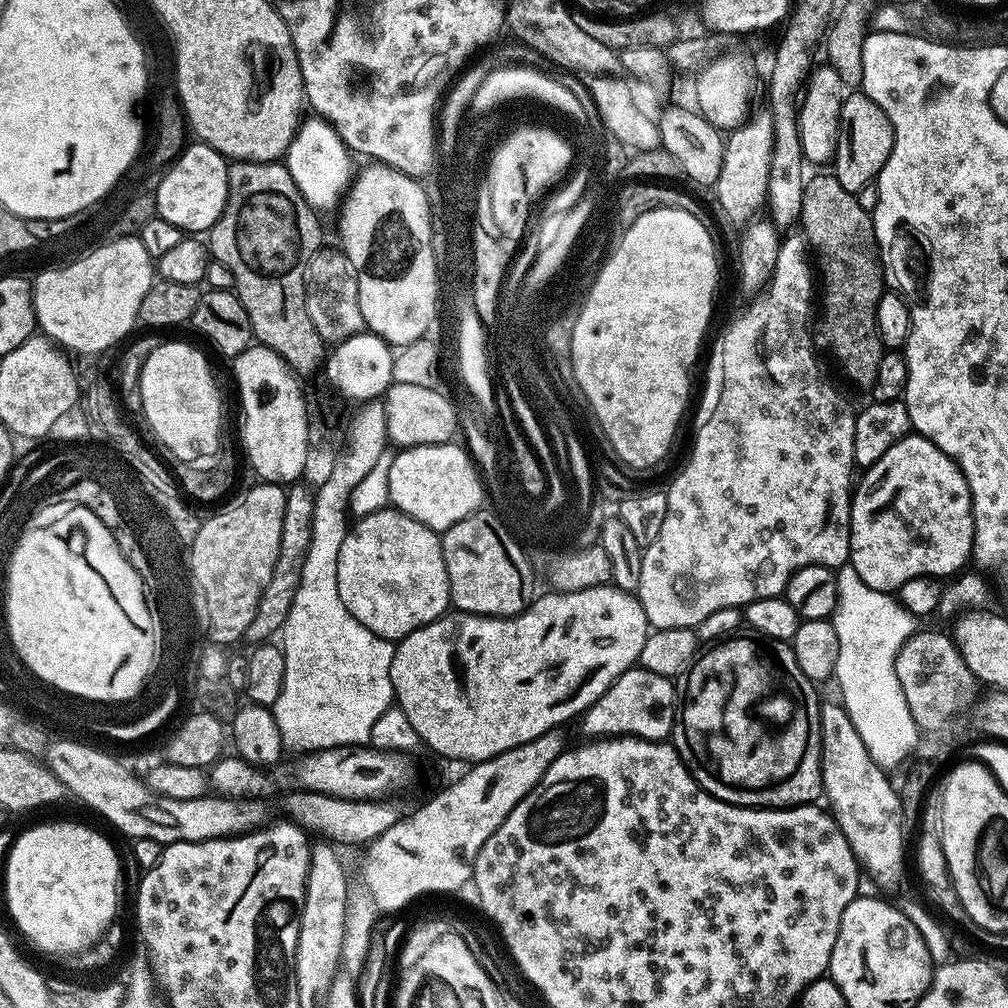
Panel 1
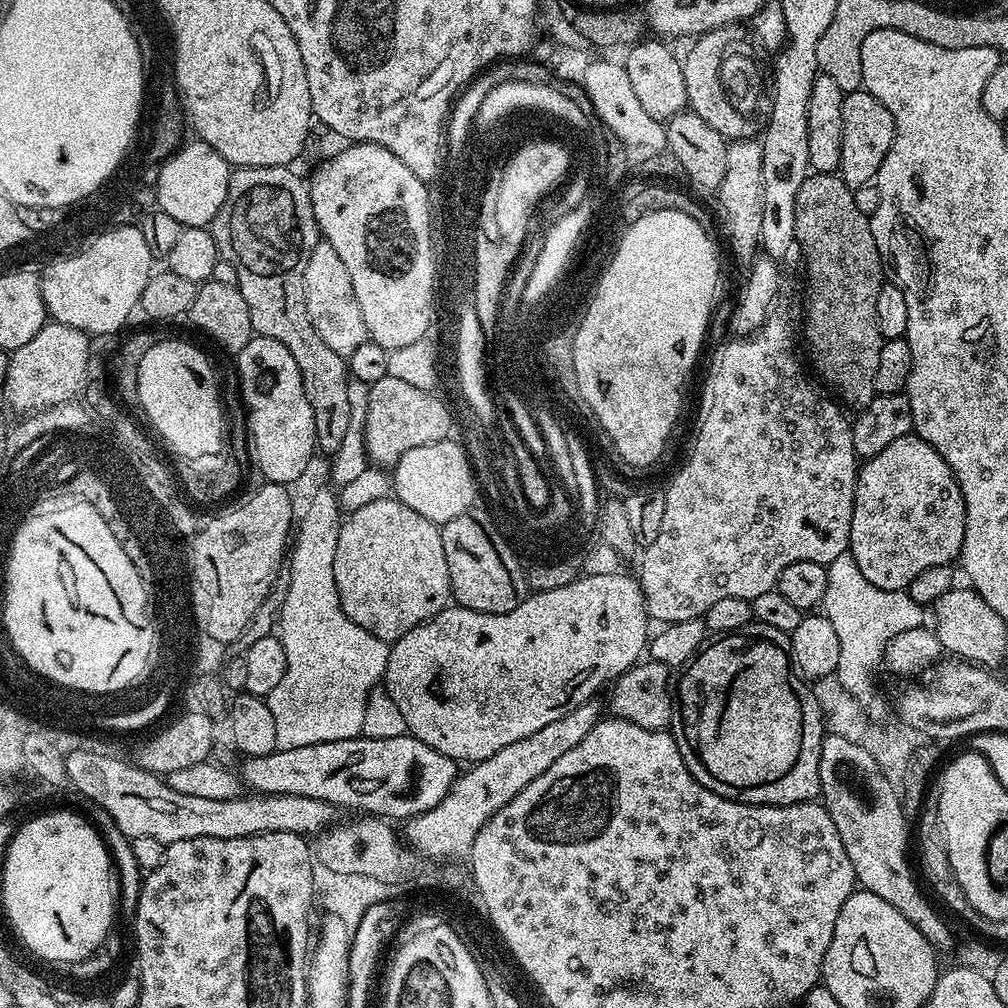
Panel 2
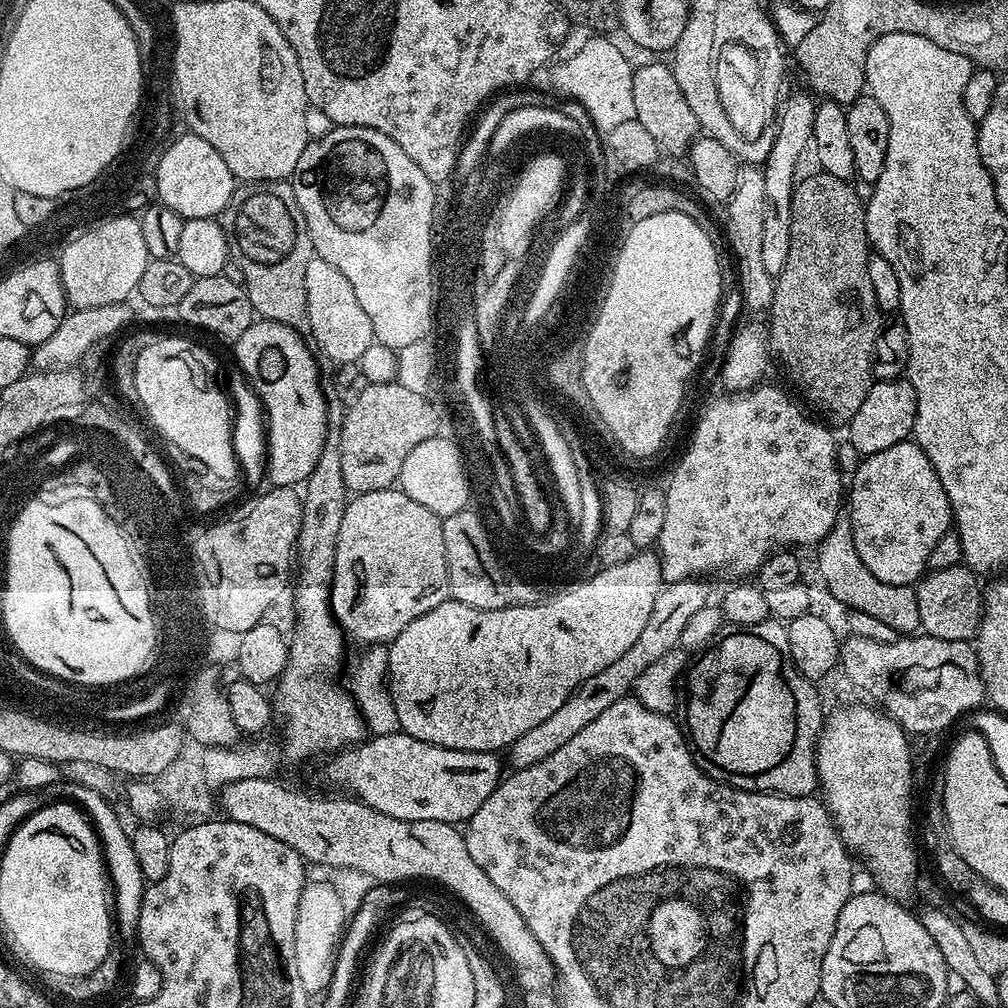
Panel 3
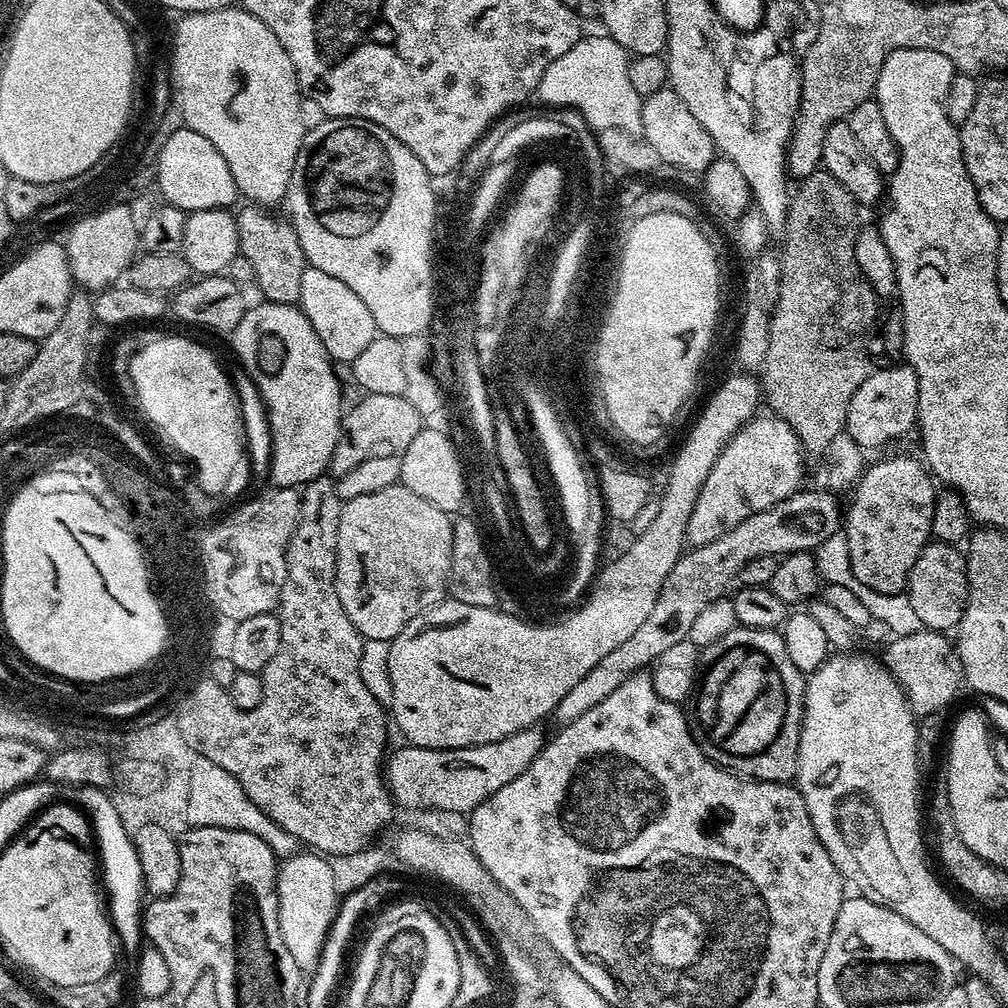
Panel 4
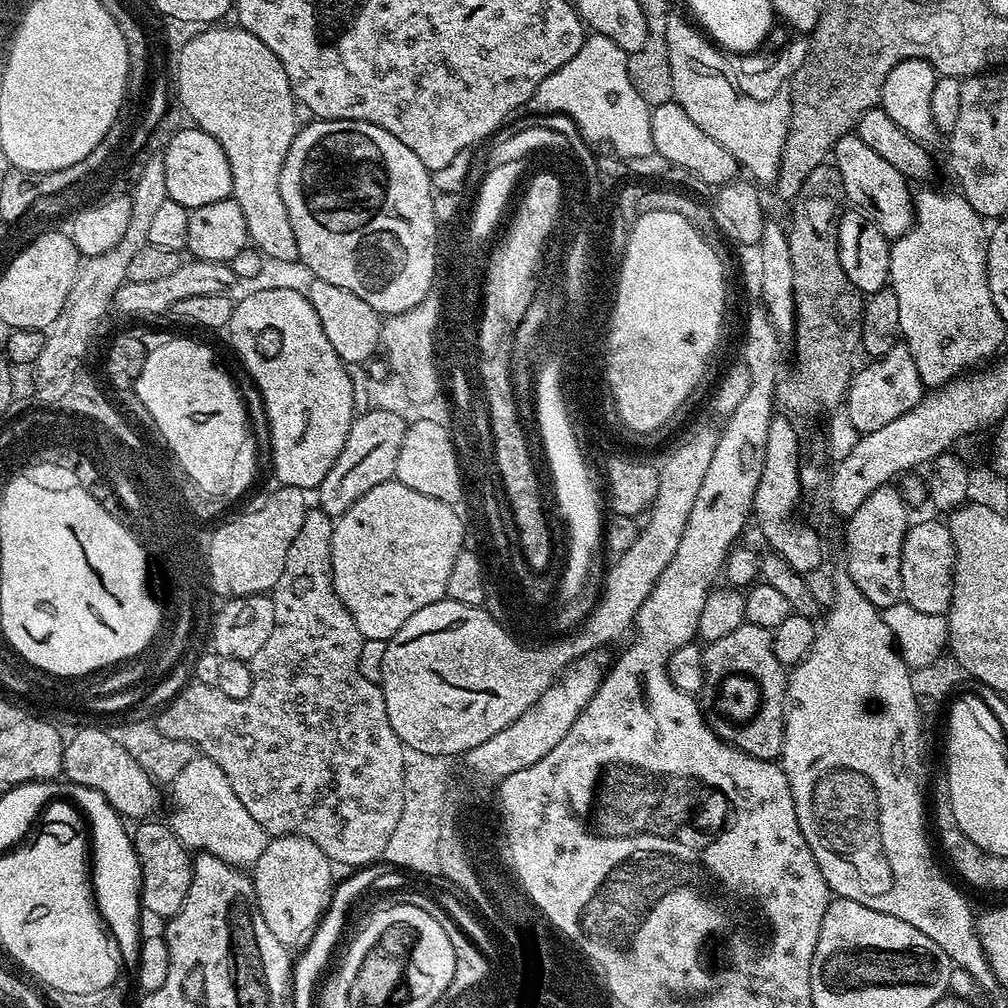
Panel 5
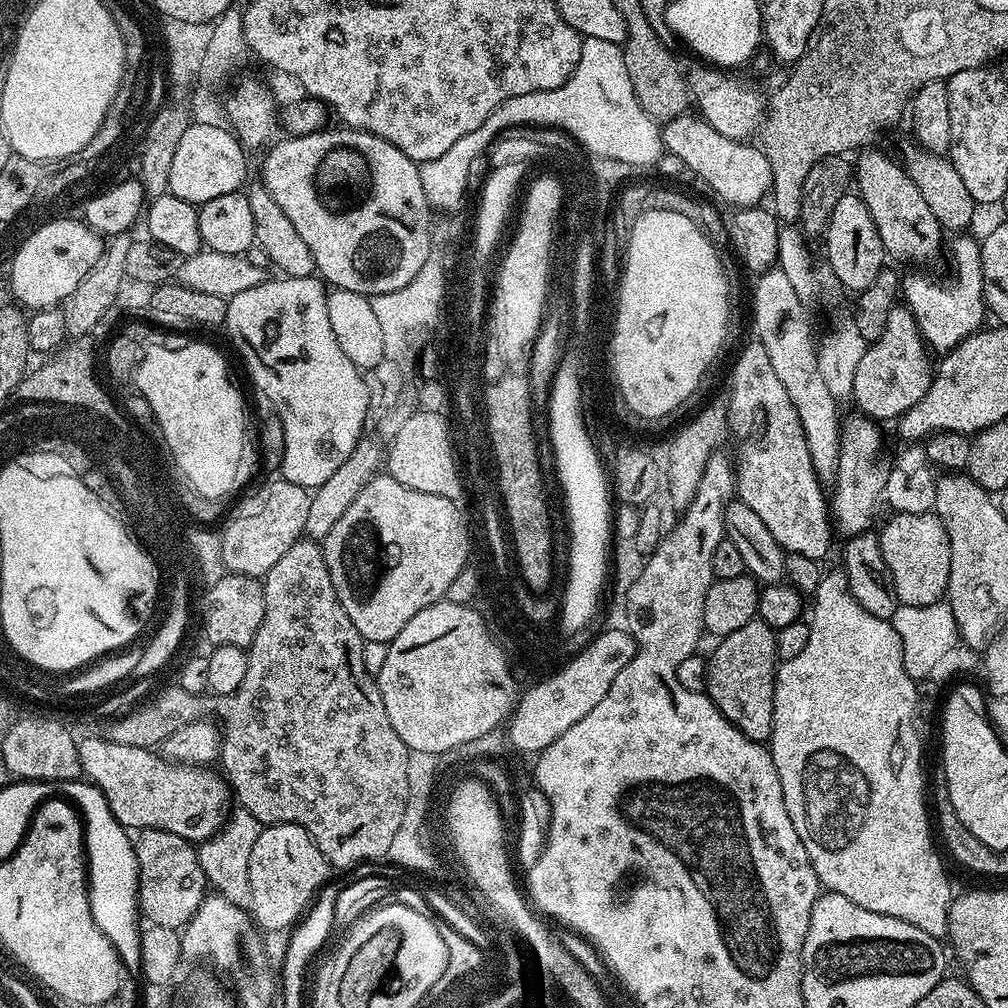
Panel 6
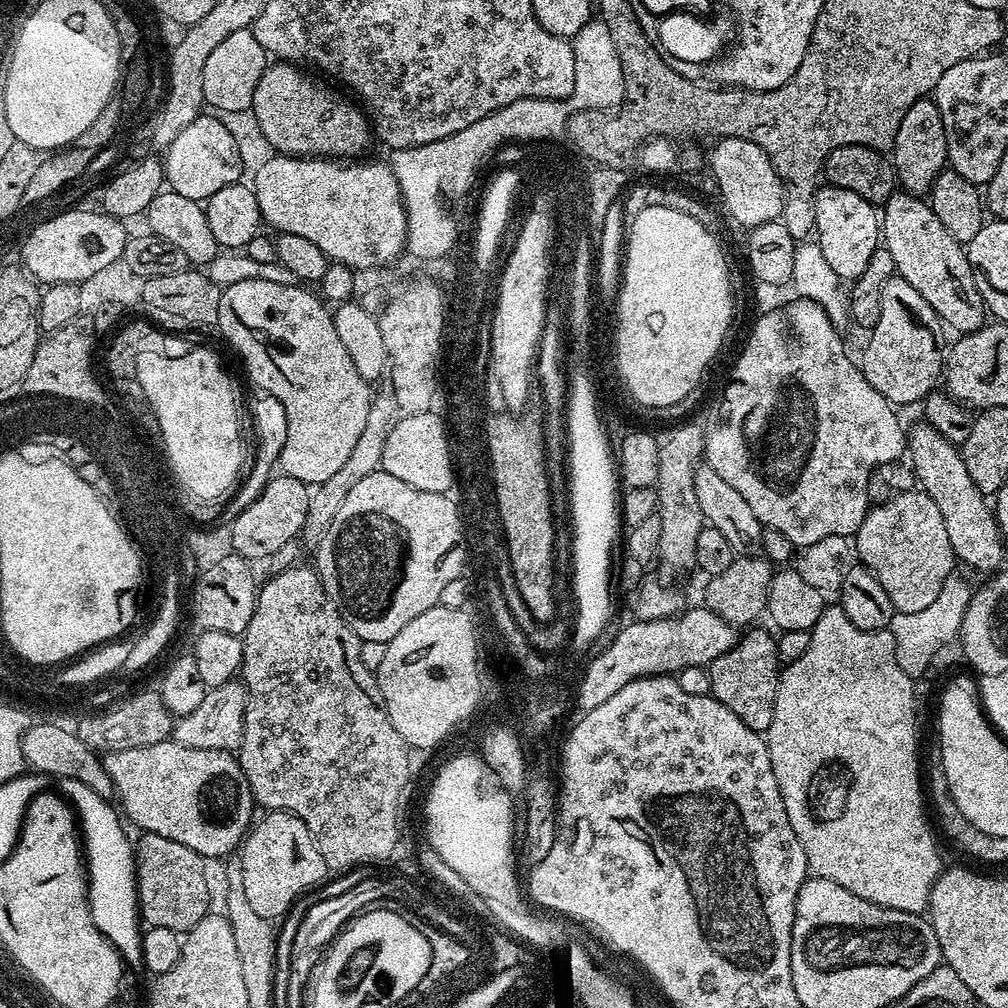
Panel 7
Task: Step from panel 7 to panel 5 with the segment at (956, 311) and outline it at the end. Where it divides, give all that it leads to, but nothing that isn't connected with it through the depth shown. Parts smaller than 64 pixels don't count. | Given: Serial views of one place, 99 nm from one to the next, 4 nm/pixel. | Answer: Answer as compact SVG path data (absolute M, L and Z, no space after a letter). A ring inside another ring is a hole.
M854 134L838 138L838 142L832 147L831 159L841 174L847 203L855 211L865 212L889 241L908 232L916 218L916 210L914 192L913 189L908 189L910 181L907 176L898 174L898 170L894 170L894 166L886 162L886 158L881 158L876 151L870 150L870 146L866 146L866 142L862 142L862 138Z

